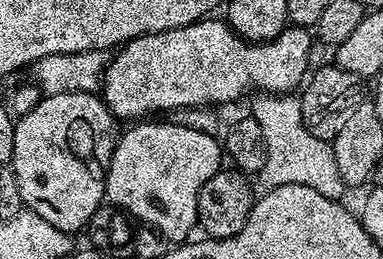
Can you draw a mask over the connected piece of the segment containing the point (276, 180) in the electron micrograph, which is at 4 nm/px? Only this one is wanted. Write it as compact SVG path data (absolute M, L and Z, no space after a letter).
M260 94L252 104L250 115L261 126L262 138L264 139L265 164L258 173L258 180L264 183L265 189L277 188L278 186L310 186L310 190L318 190L331 200L340 200L346 186L342 182L342 174L338 174L338 162L334 162L334 154L329 141L314 138L310 130L302 122L302 106L300 97L296 94Z

